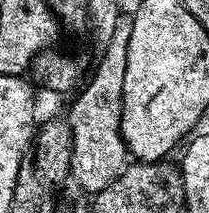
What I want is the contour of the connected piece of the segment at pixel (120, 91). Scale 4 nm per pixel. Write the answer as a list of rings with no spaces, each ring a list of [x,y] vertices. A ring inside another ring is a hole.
[[[122,18],[114,26],[114,38],[100,55],[100,65],[96,73],[87,77],[86,83],[79,89],[76,101],[72,104],[72,113],[66,121],[73,132],[73,154],[71,179],[89,194],[101,192],[114,178],[118,178],[130,160],[128,147],[122,138],[122,106],[124,105],[124,83],[126,82],[126,54],[130,46],[131,19]]]

